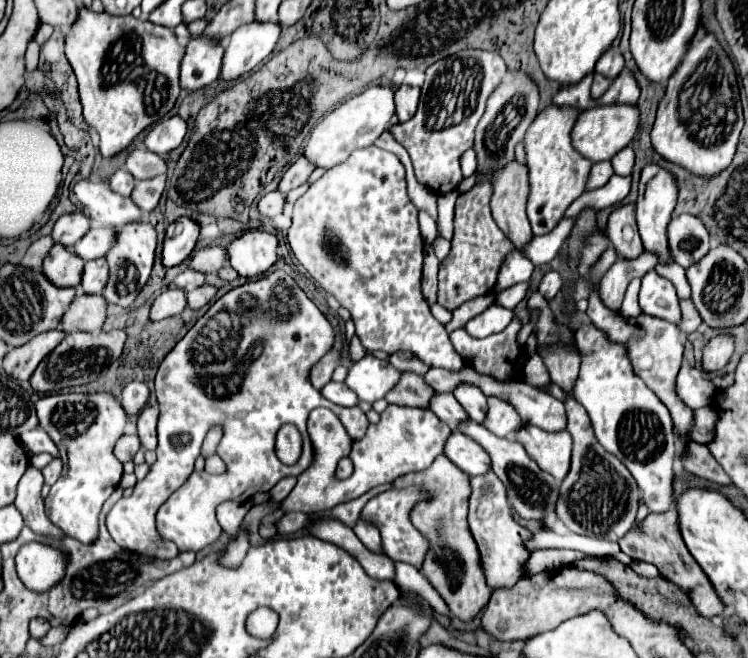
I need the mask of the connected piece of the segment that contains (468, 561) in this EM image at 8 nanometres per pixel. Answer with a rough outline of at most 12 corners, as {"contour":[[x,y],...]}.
{"contour":[[446,456],[396,478],[428,494],[410,522],[420,572],[460,620],[490,590],[468,530],[470,480]]}

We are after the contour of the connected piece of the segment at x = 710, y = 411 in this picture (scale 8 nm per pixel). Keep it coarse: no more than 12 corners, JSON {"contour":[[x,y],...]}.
{"contour":[[714,408],[694,410],[688,438],[708,444],[716,422]]}

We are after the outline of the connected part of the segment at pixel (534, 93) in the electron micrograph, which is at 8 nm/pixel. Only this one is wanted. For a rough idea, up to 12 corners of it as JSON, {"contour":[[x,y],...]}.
{"contour":[[522,72],[490,94],[476,126],[478,170],[514,158],[536,118],[538,88]]}

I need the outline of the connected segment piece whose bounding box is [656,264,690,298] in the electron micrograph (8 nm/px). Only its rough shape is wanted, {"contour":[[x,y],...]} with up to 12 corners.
{"contour":[[658,264],[656,272],[674,284],[678,298],[690,298],[686,270]]}

